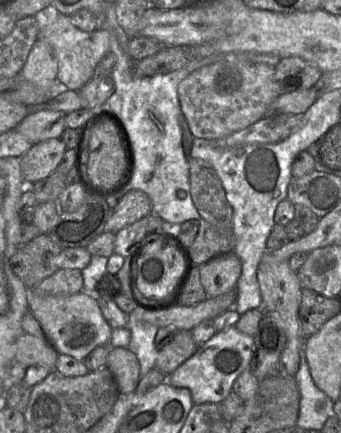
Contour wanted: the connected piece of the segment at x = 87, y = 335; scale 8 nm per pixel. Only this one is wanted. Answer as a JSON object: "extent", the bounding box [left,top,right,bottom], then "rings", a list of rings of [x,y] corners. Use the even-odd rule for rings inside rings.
{"extent":[28,290,113,361],"rings":[[[28,290],[28,309],[59,354],[83,361],[94,349],[110,343],[113,329],[105,320],[96,295],[79,292],[69,296],[53,296],[40,295]]]}

